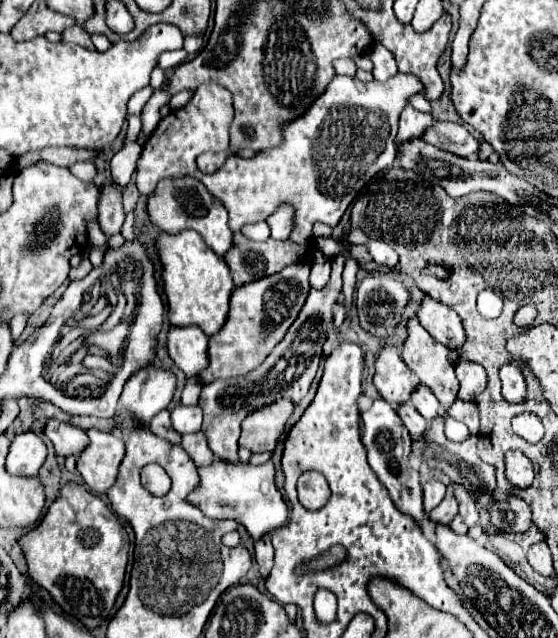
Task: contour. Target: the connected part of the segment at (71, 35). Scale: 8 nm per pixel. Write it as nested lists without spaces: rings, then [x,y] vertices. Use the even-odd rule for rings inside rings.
[[[73,25],[73,27],[69,27],[69,29],[63,31],[63,41],[77,43],[77,45],[81,45],[85,49],[93,49],[93,43],[89,39],[89,33],[85,33],[85,29],[81,29],[77,25]]]

